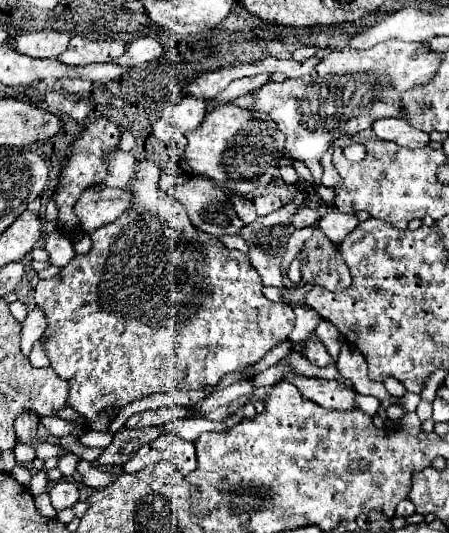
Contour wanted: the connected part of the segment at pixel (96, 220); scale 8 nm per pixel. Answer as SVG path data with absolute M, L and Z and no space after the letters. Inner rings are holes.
M100 186L102 190L86 190L74 210L76 216L82 220L82 230L90 234L92 230L114 222L122 212L126 212L132 206L132 192L122 188L108 188Z

